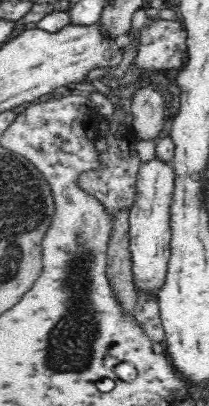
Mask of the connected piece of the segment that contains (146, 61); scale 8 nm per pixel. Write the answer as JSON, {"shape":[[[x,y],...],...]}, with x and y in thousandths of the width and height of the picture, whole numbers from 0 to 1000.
{"shape":[[[766,44],[699,64],[670,86],[660,138],[636,172],[856,172],[890,143],[895,81],[871,47],[809,52]]]}

